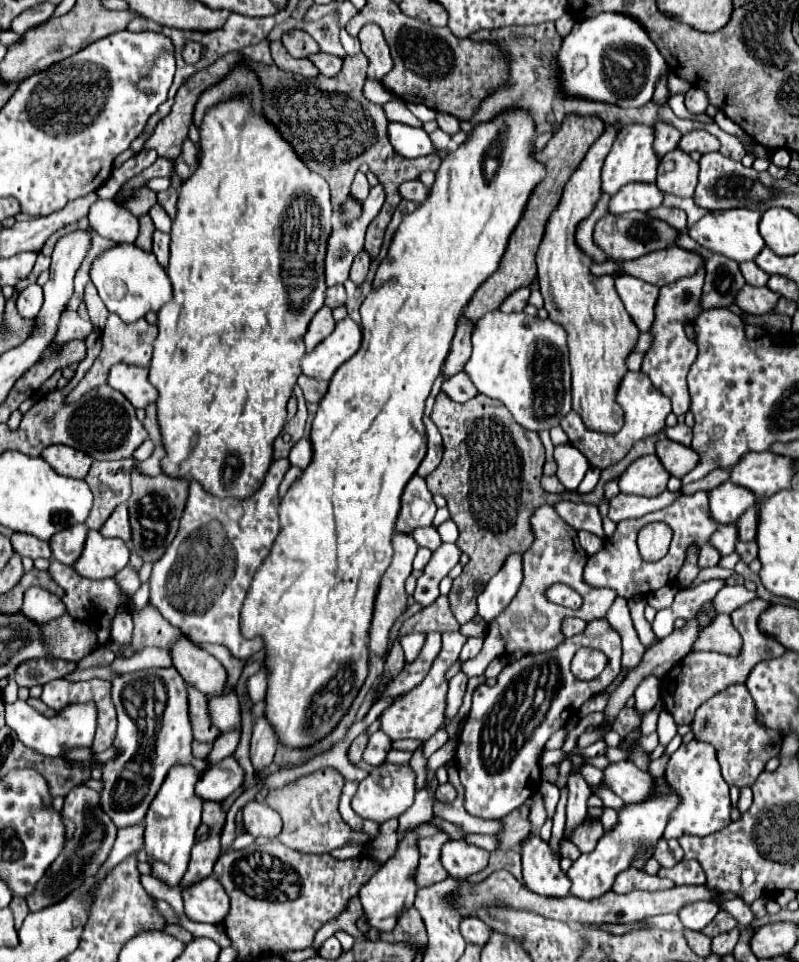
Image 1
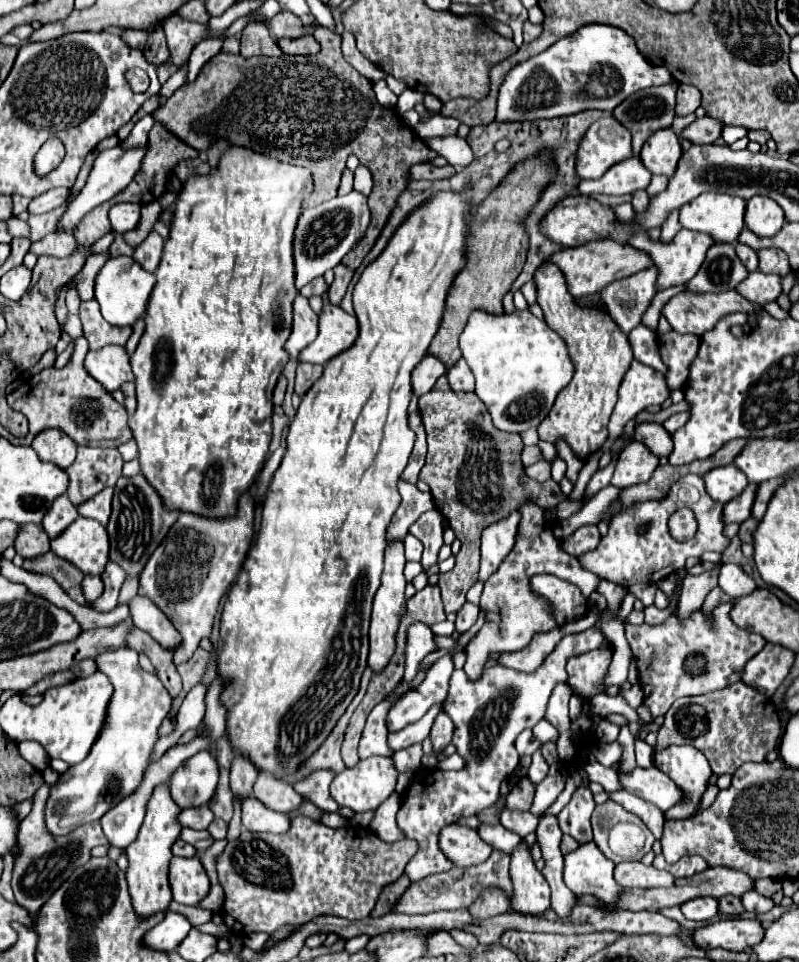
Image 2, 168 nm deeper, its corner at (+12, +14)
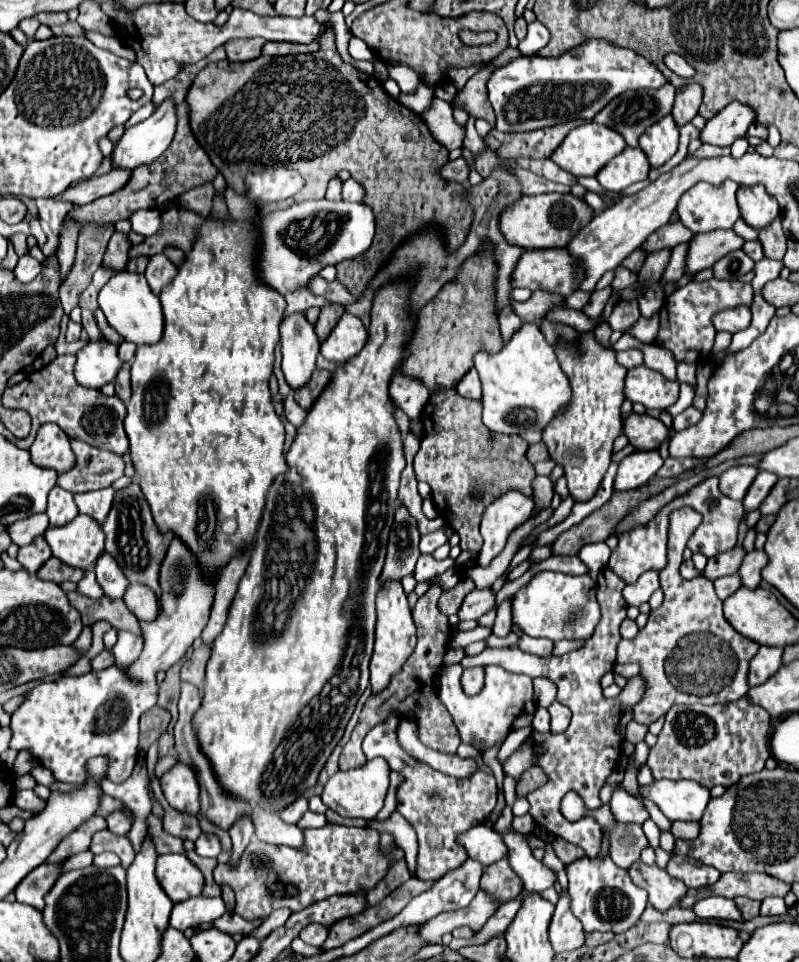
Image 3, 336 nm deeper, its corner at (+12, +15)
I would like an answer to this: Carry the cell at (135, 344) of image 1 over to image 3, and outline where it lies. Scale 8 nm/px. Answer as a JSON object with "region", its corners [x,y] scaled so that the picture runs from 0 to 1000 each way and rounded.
{"region":[[[126,320],[119,322],[119,335],[121,335],[121,339],[124,339],[124,343],[126,343],[126,347],[129,347],[131,353],[136,353],[136,356],[141,356],[141,358],[151,358],[151,356],[154,356],[154,349],[149,349],[149,347],[134,337]]]}

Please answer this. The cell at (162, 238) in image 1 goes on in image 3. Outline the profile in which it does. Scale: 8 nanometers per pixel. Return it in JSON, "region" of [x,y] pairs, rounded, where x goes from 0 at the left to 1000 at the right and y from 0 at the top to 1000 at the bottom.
{"region":[[[191,264],[181,279],[181,289],[194,306],[199,306],[202,299],[209,297],[214,287],[219,285],[222,285],[222,277],[207,264]]]}

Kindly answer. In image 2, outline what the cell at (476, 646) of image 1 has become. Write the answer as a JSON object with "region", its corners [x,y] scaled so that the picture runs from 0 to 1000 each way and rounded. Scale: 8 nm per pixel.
{"region":[[[584,625],[584,627],[574,633],[574,637],[572,637],[572,646],[569,646],[572,656],[574,656],[574,658],[587,656],[587,654],[594,650],[597,639],[599,639],[599,629],[592,629],[592,627]]]}

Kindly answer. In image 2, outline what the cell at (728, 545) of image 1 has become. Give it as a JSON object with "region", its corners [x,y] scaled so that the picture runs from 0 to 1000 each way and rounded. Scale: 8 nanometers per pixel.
{"region":[[[937,502],[935,508],[925,517],[907,523],[907,531],[905,531],[905,542],[907,544],[930,544],[932,540],[937,540],[947,506],[950,506],[947,502]]]}

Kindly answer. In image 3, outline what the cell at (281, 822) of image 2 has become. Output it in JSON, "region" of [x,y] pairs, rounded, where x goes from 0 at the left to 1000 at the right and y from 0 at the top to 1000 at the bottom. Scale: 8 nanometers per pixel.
{"region":[[[317,840],[317,857],[319,857],[319,869],[329,875],[347,877],[347,879],[364,879],[374,881],[379,879],[379,865],[372,857],[357,857],[344,844]]]}

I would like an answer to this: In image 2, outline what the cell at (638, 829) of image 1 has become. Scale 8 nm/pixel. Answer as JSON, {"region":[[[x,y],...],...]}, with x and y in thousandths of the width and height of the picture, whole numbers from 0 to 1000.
{"region":[[[740,874],[707,889],[707,920],[722,932],[742,930],[755,941],[762,941],[755,945],[770,947],[772,943],[765,941],[775,937],[780,922],[770,918],[767,903],[770,899],[752,885],[747,885],[747,878]]]}

